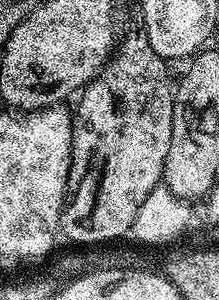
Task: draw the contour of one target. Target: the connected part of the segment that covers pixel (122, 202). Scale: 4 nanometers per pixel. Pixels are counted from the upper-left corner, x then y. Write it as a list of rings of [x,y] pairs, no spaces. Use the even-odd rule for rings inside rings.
[[[135,27],[124,37],[101,73],[82,90],[78,113],[76,109],[79,122],[91,121],[98,128],[98,150],[90,161],[90,170],[83,175],[78,190],[75,193],[73,190],[62,210],[61,232],[68,240],[75,241],[73,244],[78,247],[98,247],[103,243],[114,243],[133,230],[134,220],[144,199],[148,199],[154,186],[162,181],[168,147],[172,143],[176,89],[172,81],[170,85],[171,66],[163,57],[156,55],[156,51],[152,51],[152,43],[148,43],[145,29]]]

